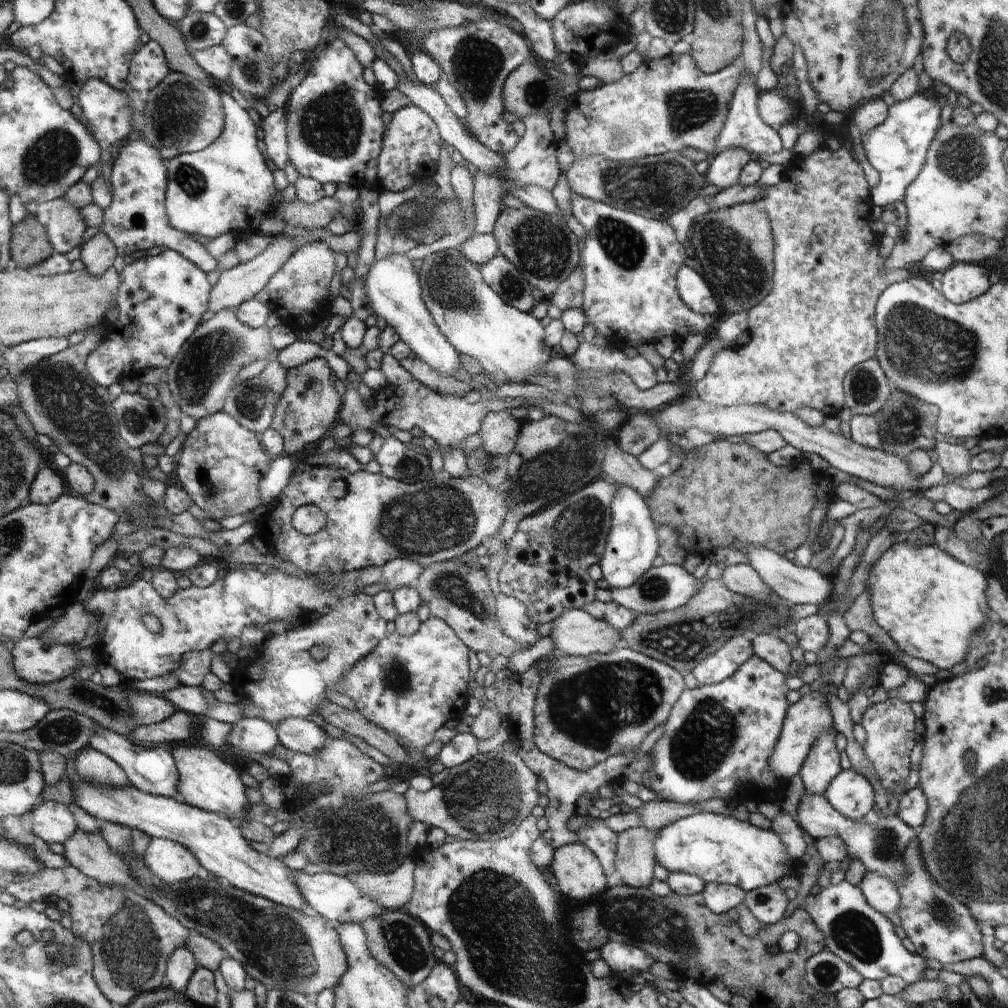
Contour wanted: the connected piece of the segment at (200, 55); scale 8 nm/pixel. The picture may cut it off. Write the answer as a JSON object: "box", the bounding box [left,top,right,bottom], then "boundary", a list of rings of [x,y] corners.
{"box":[193,45,234,87],"boundary":[[[223,45],[212,46],[212,48],[206,48],[205,50],[196,50],[193,52],[193,56],[202,68],[216,79],[218,84],[223,87],[227,84],[234,60]]]}

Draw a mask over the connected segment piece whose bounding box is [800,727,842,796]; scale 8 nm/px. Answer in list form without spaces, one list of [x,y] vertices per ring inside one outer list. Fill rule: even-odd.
[[[832,727],[830,732],[821,735],[817,744],[810,752],[809,758],[801,769],[800,777],[804,782],[806,794],[820,794],[824,796],[830,782],[842,771],[840,766],[840,752],[834,744],[837,730]]]

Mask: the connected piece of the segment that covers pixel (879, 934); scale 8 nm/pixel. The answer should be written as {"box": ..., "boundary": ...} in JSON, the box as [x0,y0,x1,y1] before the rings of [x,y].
{"box":[799,880,928,984],"boundary":[[[846,880],[838,884],[829,884],[824,888],[820,888],[817,894],[810,893],[799,905],[805,909],[813,921],[816,922],[818,928],[825,934],[826,951],[834,954],[840,960],[844,960],[852,970],[856,970],[863,979],[872,979],[880,981],[884,976],[895,975],[902,978],[907,984],[920,982],[924,979],[924,970],[928,967],[926,960],[917,953],[910,953],[902,945],[902,940],[898,938],[895,927],[892,922],[876,912],[870,904],[865,900],[859,886],[852,886]]]}

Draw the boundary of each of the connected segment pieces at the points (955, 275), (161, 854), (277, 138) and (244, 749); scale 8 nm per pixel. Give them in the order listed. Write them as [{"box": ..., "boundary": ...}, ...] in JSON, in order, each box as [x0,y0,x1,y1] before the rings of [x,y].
[{"box":[940,263,994,304],"boundary":[[[954,263],[943,274],[940,292],[946,300],[955,304],[966,303],[976,296],[985,295],[994,281],[983,264]]]},{"box":[143,838,203,884],"boundary":[[[166,838],[148,840],[143,862],[166,884],[188,882],[198,877],[203,867],[190,848]]]},{"box":[262,109,288,167],"boundary":[[[268,109],[262,117],[264,152],[278,167],[288,164],[287,117],[285,109]]]},{"box":[228,718,279,756],"boundary":[[[242,718],[234,724],[232,736],[228,743],[232,752],[239,756],[254,756],[256,754],[272,755],[279,739],[275,728],[263,719]]]}]

